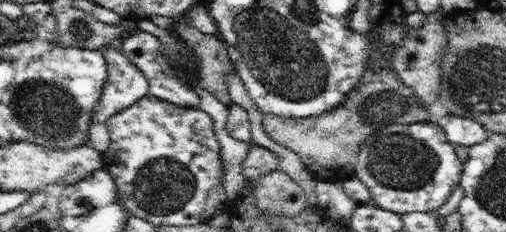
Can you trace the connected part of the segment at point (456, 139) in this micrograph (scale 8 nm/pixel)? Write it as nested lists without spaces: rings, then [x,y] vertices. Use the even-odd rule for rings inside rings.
[[[448,114],[436,121],[454,145],[472,146],[487,139],[488,131],[475,120]]]

